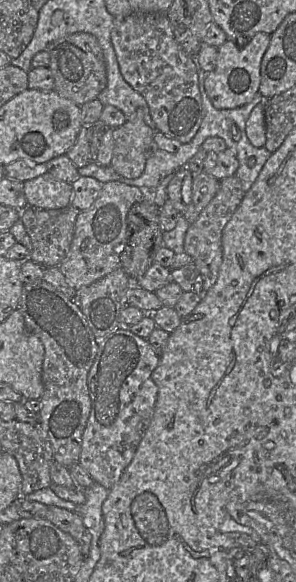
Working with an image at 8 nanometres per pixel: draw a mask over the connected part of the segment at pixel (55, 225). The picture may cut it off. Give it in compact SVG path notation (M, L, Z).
M72 205L61 209L23 209L20 219L32 242L30 259L44 268L58 267L69 252L79 212Z

